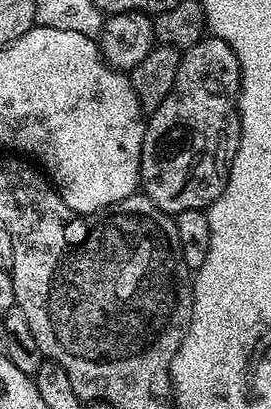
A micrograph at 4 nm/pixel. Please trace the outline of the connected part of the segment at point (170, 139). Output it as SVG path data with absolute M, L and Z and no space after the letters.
M206 37L182 54L172 93L148 116L141 150L140 186L160 211L174 217L187 209L200 211L224 193L241 140L241 113L234 99L240 93L241 66L227 41Z

